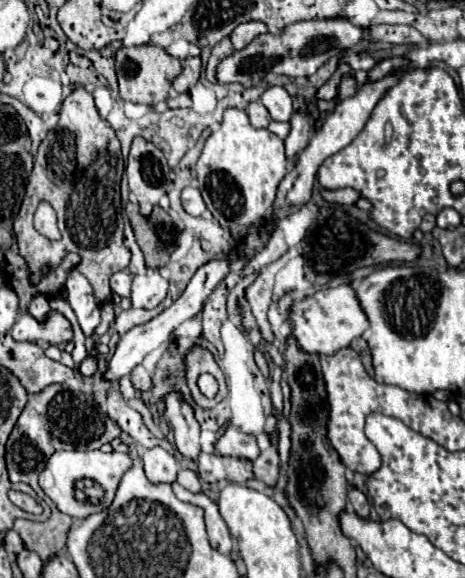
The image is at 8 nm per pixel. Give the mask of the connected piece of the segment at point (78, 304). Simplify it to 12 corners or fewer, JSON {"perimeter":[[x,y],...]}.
{"perimeter":[[76,269],[66,281],[66,301],[84,335],[100,325],[100,305]]}

